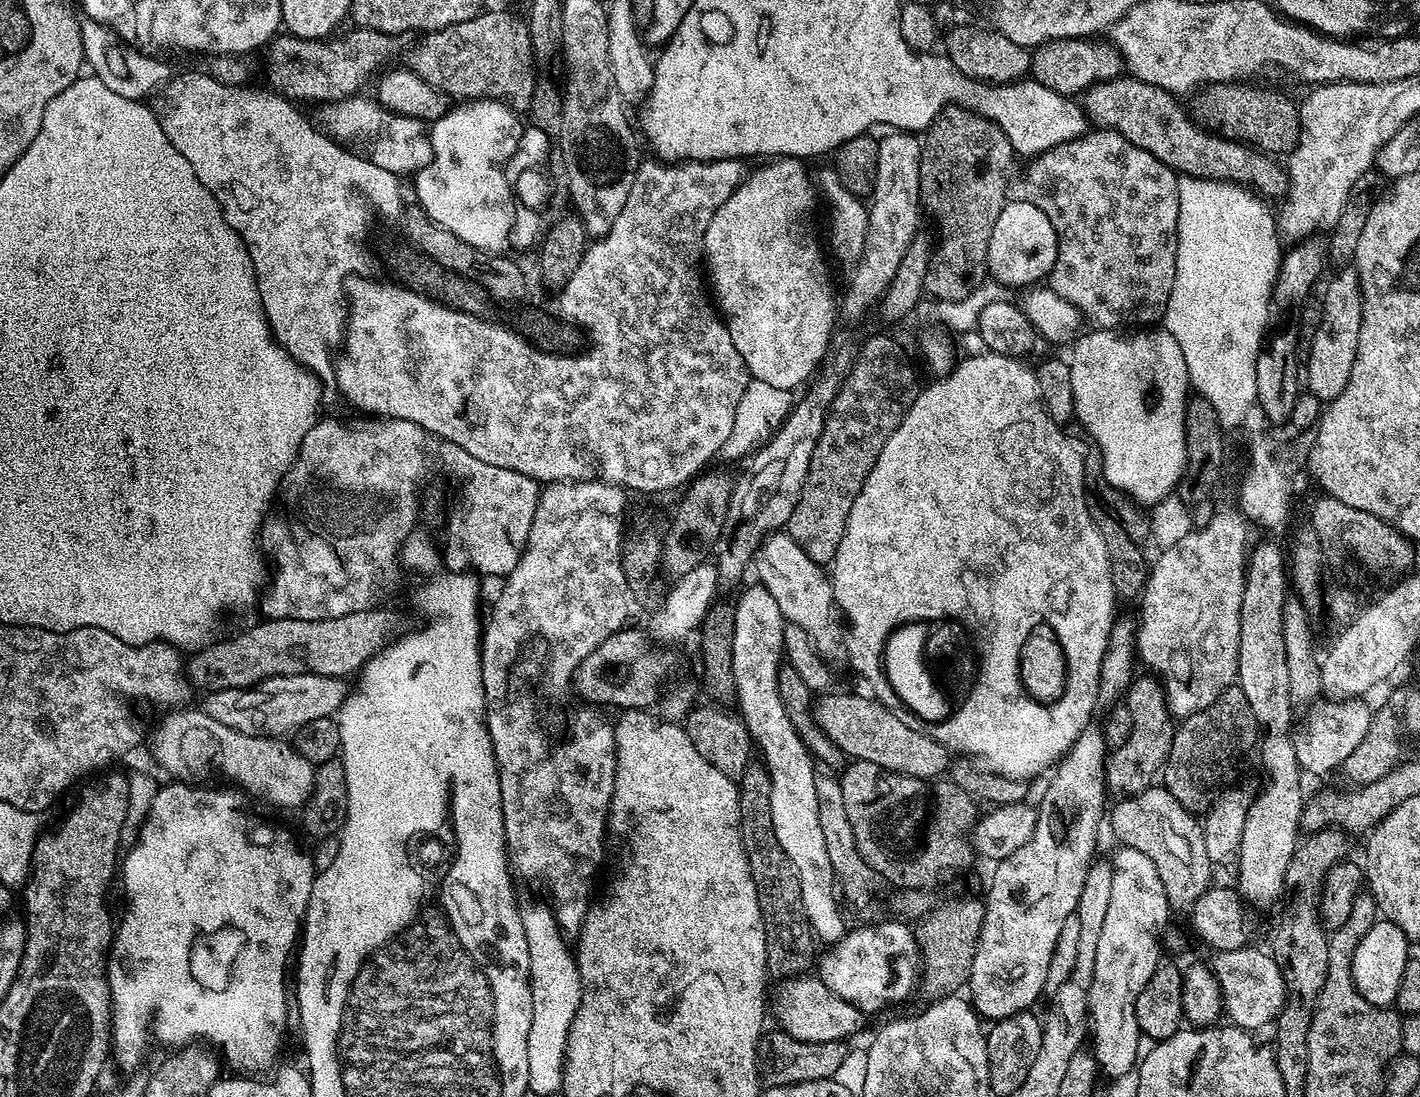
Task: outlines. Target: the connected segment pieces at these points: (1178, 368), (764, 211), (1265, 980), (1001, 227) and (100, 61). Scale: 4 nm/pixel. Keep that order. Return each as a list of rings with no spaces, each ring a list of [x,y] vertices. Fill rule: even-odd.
[[[1148,326],[1143,330],[1117,330],[1114,328],[1096,328],[1083,333],[1071,345],[1072,356],[1068,360],[1070,366],[1070,386],[1074,390],[1075,419],[1094,441],[1095,447],[1100,449],[1104,459],[1104,479],[1107,485],[1117,488],[1119,492],[1125,492],[1141,506],[1159,505],[1160,500],[1173,495],[1177,491],[1177,484],[1183,477],[1184,468],[1187,466],[1186,434],[1184,433],[1184,419],[1187,414],[1187,406],[1190,399],[1190,381],[1186,358],[1182,358],[1182,346],[1174,342],[1174,338],[1163,326]]]
[[[782,156],[769,159],[761,168],[756,168],[747,173],[741,184],[730,194],[726,202],[710,218],[704,235],[703,259],[706,261],[706,276],[710,281],[710,292],[714,297],[714,304],[722,313],[722,319],[728,325],[728,333],[738,350],[742,354],[742,362],[748,367],[749,377],[753,380],[761,380],[769,386],[787,390],[795,390],[800,383],[811,381],[814,373],[820,368],[822,361],[829,355],[832,340],[832,327],[838,320],[838,296],[832,293],[832,280],[824,273],[824,256],[820,253],[820,244],[812,237],[812,228],[808,225],[808,219],[812,216],[812,207],[818,204],[818,192],[814,187],[814,180],[808,177],[804,169],[805,161],[794,156]]]
[[[1217,952],[1211,957],[1213,960],[1210,961],[1210,969],[1220,987],[1223,1015],[1225,1017],[1229,1016],[1232,1019],[1229,1021],[1235,1027],[1245,1030],[1257,1030],[1256,1028],[1262,1027],[1263,1024],[1271,1025],[1284,1005],[1284,979],[1278,962],[1271,954],[1264,954],[1264,956],[1244,955],[1234,952]]]
[[[1021,198],[1021,200],[1009,199],[1001,213],[998,214],[993,233],[990,234],[989,238],[987,271],[991,278],[993,276],[998,283],[1012,286],[1039,285],[1052,272],[1057,254],[1056,231],[1054,226],[1050,226],[1050,218],[1046,218],[1046,214],[1042,210],[1038,210],[1038,206],[1034,206],[1031,200],[1027,198]]]
[[[83,21],[82,34],[83,54],[85,63],[91,73],[99,78],[104,86],[109,87],[114,94],[122,98],[143,101],[154,90],[159,91],[172,78],[174,72],[169,66],[160,61],[159,57],[143,53],[131,45],[125,44],[115,32],[96,21]]]

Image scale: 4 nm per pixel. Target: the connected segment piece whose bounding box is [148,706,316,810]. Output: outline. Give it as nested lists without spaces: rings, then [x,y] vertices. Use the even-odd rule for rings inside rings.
[[[181,706],[178,708],[173,708],[171,710],[165,711],[163,714],[164,717],[160,720],[160,732],[156,732],[152,737],[148,740],[148,748],[152,751],[152,756],[157,760],[158,763],[161,764],[162,767],[165,768],[166,771],[169,772],[169,777],[175,778],[180,782],[192,782],[197,778],[195,776],[204,776],[207,774],[211,768],[217,768],[218,771],[224,772],[225,781],[231,782],[235,787],[245,791],[249,796],[253,798],[259,798],[261,796],[264,800],[269,800],[272,804],[277,804],[280,808],[296,808],[296,810],[303,809],[304,804],[308,800],[308,795],[312,792],[312,787],[314,786],[314,774],[316,773],[316,769],[311,760],[307,760],[306,757],[301,754],[296,747],[294,747],[291,743],[288,744],[287,739],[284,738],[273,738],[267,734],[259,734],[260,736],[252,736],[256,734],[249,734],[247,731],[241,730],[240,728],[231,728],[230,726],[222,726],[222,722],[218,722],[214,718],[210,718],[210,714],[206,714],[199,707],[192,708],[193,706]]]

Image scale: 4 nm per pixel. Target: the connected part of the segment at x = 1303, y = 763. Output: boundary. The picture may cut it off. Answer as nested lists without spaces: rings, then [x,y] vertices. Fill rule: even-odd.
[[[1361,697],[1349,698],[1346,701],[1328,702],[1324,712],[1313,711],[1307,730],[1302,730],[1293,737],[1295,757],[1301,769],[1308,775],[1320,776],[1334,769],[1336,771],[1344,764],[1351,751],[1359,745],[1369,730],[1372,721],[1372,708]]]

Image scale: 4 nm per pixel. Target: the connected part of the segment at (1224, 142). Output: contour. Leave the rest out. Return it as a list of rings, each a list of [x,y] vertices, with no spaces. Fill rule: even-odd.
[[[1121,74],[1115,76],[1112,80],[1101,80],[1092,85],[1087,92],[1083,93],[1082,96],[1082,107],[1084,109],[1085,116],[1088,117],[1089,121],[1093,125],[1102,128],[1111,128],[1113,132],[1121,132],[1124,137],[1130,142],[1134,142],[1134,146],[1142,146],[1142,150],[1150,150],[1150,154],[1154,154],[1154,158],[1158,158],[1166,166],[1170,166],[1172,171],[1177,174],[1183,174],[1186,176],[1205,176],[1207,180],[1227,180],[1234,184],[1242,184],[1246,188],[1251,188],[1257,196],[1261,198],[1269,198],[1268,196],[1276,196],[1275,198],[1283,198],[1288,195],[1288,174],[1283,163],[1280,164],[1279,159],[1273,158],[1269,153],[1263,150],[1257,150],[1255,147],[1249,146],[1247,143],[1238,140],[1229,140],[1226,136],[1221,136],[1219,132],[1213,132],[1204,127],[1202,124],[1196,123],[1192,119],[1189,109],[1183,108],[1179,104],[1177,97],[1171,92],[1162,90],[1158,86],[1154,86],[1150,82],[1142,82],[1139,78],[1131,74]]]

